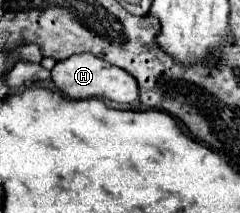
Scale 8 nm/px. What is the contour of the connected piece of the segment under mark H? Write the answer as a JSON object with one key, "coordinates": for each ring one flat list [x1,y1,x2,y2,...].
{"coordinates":[[81,53,81,55,71,55,71,59,57,61,57,65,51,71,51,79,57,85,59,91,69,95,71,99,109,99,121,105,131,105,139,99,139,85,135,77,131,77,127,71,91,55,91,53]]}

